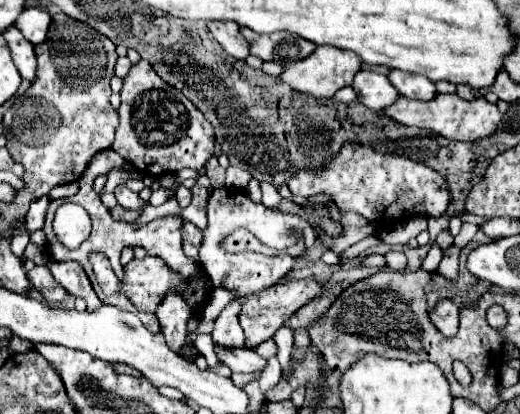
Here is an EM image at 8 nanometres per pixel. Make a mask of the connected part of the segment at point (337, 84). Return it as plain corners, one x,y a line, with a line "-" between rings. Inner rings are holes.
317,46
311,56
287,66
285,72
281,74
281,80
291,88
311,94
315,98
331,98
343,86
351,86
353,76
361,70
361,64
363,62
357,54
351,54
347,50
335,50
333,46

